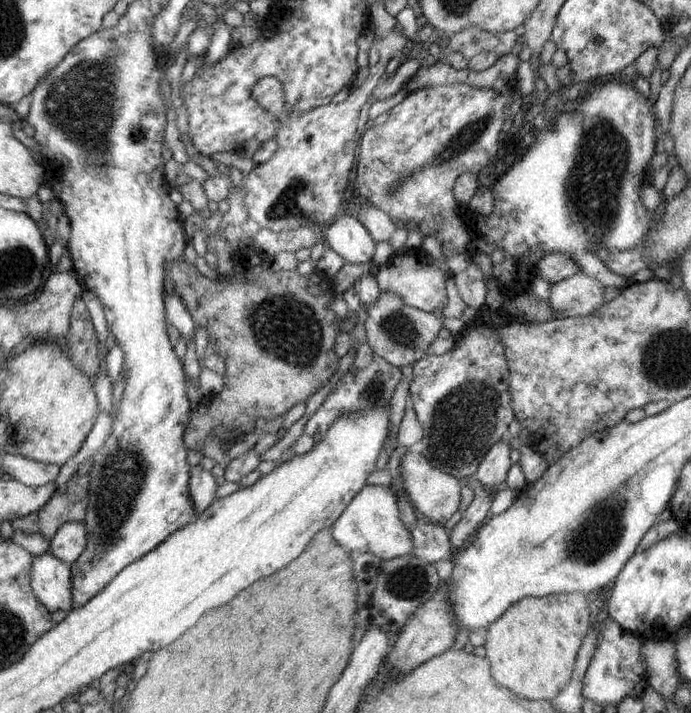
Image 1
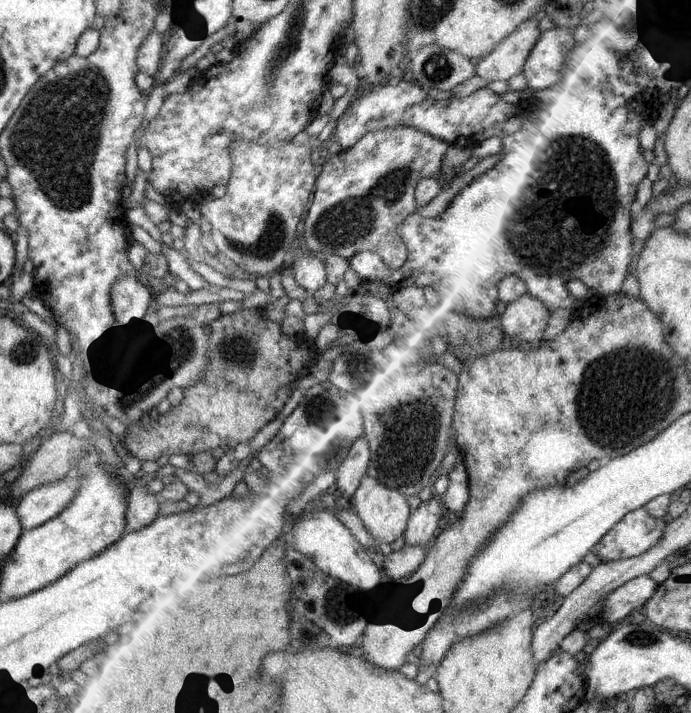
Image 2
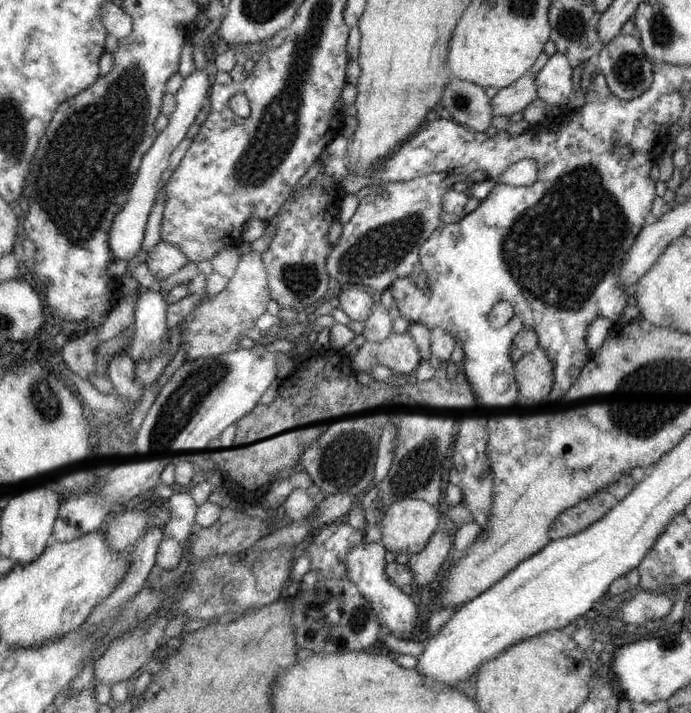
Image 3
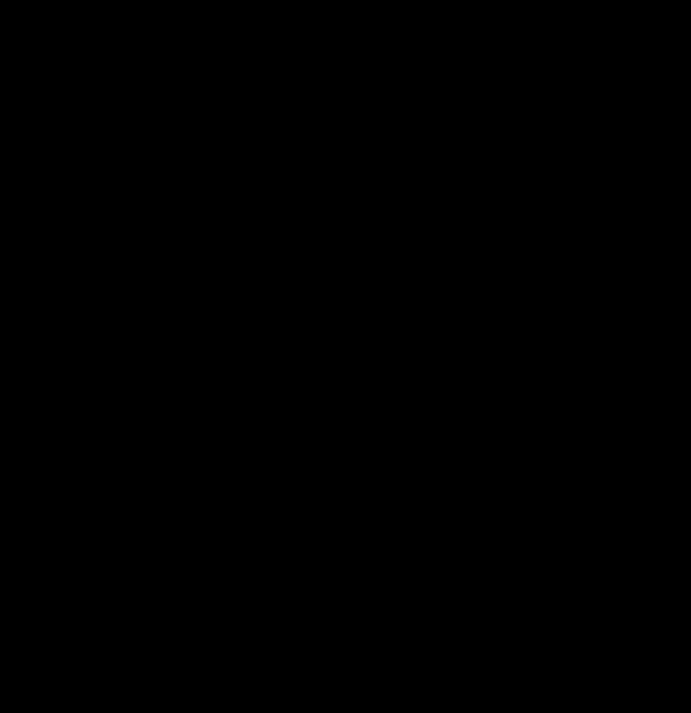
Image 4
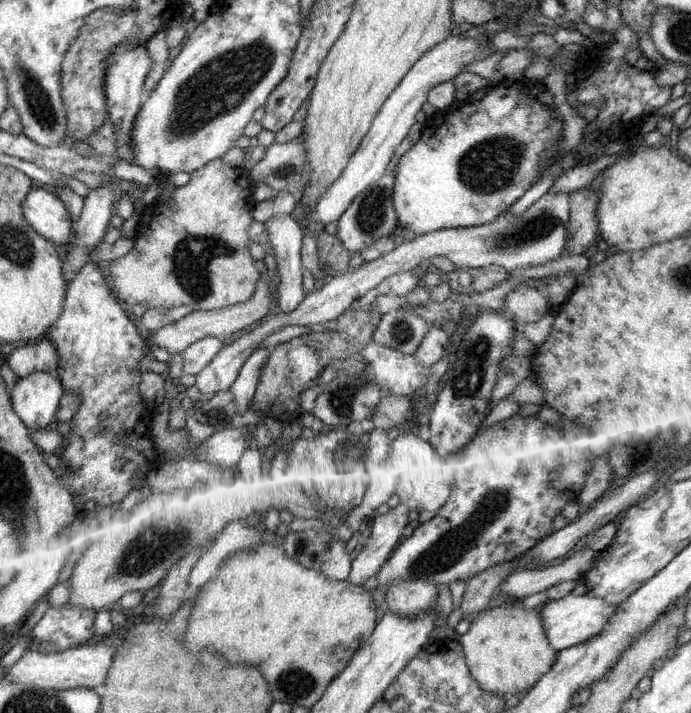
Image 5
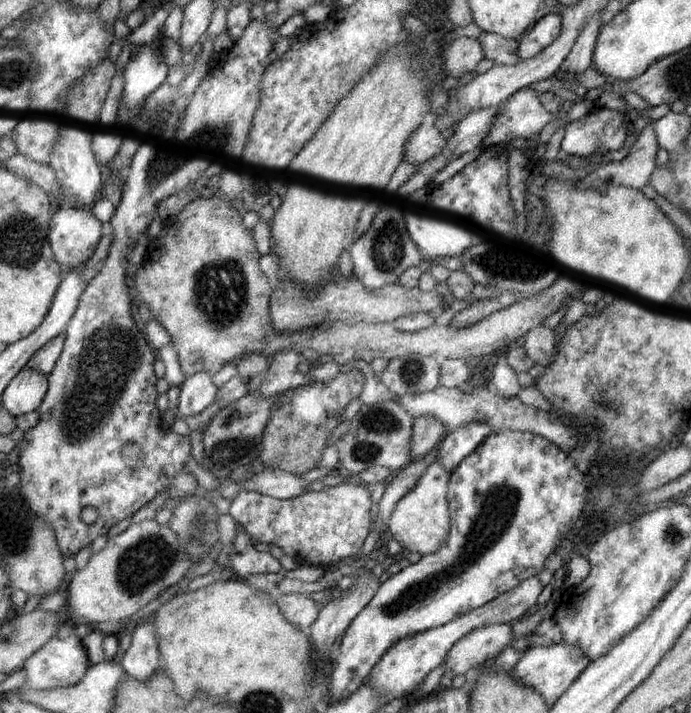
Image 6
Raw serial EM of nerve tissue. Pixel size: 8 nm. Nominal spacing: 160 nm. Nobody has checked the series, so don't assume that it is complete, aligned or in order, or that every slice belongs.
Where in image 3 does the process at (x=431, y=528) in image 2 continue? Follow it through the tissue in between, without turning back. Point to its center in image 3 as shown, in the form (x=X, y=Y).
(x=426, y=566)

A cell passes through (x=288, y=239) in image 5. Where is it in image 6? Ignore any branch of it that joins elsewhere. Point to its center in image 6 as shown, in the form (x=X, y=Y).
(x=282, y=373)

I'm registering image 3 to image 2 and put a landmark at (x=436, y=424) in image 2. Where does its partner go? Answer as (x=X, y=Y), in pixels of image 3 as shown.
(x=454, y=431)

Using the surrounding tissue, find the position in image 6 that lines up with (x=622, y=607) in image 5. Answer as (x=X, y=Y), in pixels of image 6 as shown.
(x=615, y=646)

